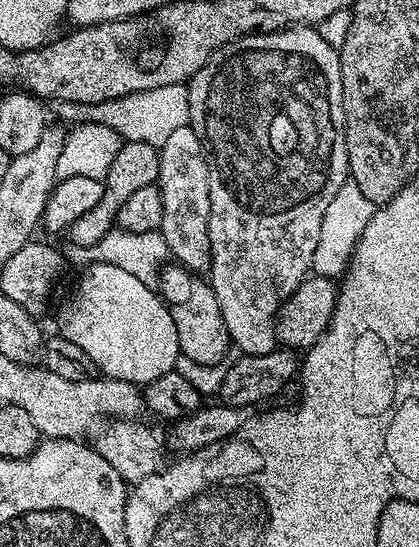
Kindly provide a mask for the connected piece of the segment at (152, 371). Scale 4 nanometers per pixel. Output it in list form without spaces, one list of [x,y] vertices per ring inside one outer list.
[[[95,263],[86,269],[77,291],[65,302],[57,322],[61,325],[59,334],[72,344],[77,344],[91,356],[98,371],[106,378],[117,378],[127,381],[138,388],[159,380],[167,372],[175,369],[177,357],[181,354],[179,336],[175,328],[175,320],[171,320],[171,312],[154,287],[143,284],[131,273],[125,272],[112,264]]]

